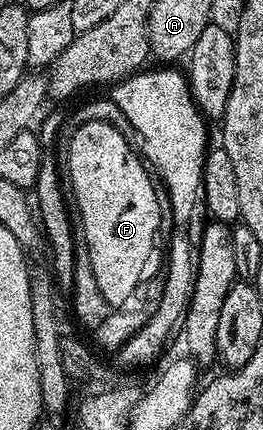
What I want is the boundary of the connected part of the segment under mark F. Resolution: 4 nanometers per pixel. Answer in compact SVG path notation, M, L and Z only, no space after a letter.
M101 120L83 123L73 133L67 172L72 177L73 192L81 210L89 264L93 264L97 288L101 288L108 307L123 306L134 296L143 269L155 250L155 236L160 233L152 175L144 159L129 148L117 128Z

